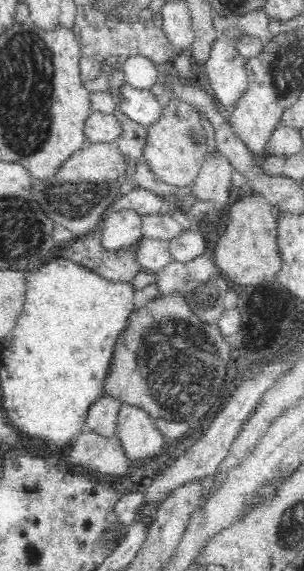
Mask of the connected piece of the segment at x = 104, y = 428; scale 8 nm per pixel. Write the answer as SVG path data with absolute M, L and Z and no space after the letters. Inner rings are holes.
M103 391L88 408L86 427L92 428L103 436L115 435L116 420L122 404L120 400Z

